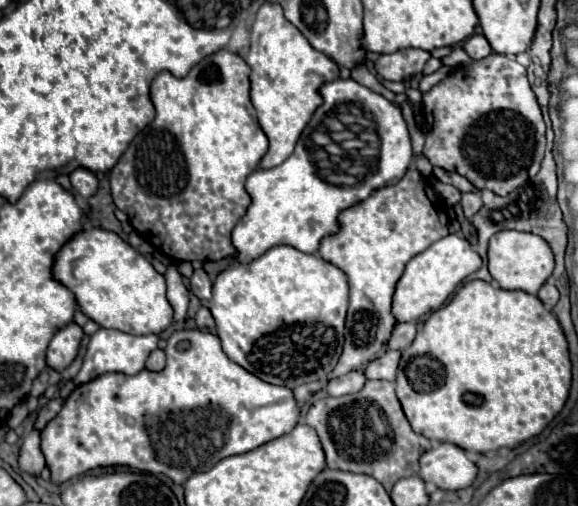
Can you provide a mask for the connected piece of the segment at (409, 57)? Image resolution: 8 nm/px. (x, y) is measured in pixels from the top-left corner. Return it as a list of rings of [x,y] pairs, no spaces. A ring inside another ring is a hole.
[[[402,49],[390,55],[380,55],[374,63],[376,73],[386,81],[402,81],[406,75],[422,73],[426,61],[430,59],[428,51],[422,49]]]

